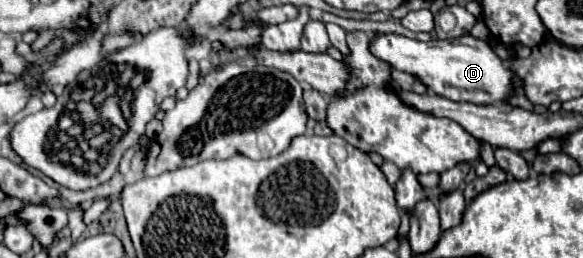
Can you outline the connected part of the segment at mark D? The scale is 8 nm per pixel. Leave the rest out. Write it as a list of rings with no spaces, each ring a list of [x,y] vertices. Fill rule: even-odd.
[[[376,33],[370,41],[370,51],[394,69],[418,77],[432,93],[452,101],[468,101],[476,105],[504,101],[518,81],[516,75],[502,65],[492,47],[482,39],[474,39],[472,35],[424,43],[396,33]]]

